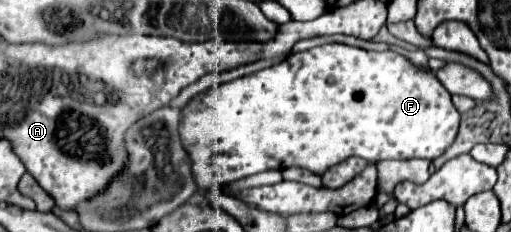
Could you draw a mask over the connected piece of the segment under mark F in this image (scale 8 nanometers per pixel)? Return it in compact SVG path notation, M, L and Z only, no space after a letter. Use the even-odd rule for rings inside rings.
M325 44L319 48L311 48L299 54L291 54L287 56L283 62L259 70L255 74L231 80L227 84L219 84L207 92L203 92L203 96L195 96L181 114L181 124L179 124L179 136L181 136L181 144L183 150L187 152L189 160L191 160L191 174L195 184L205 190L211 186L221 186L221 184L229 184L265 170L283 170L289 166L299 166L299 168L307 168L313 174L323 174L327 172L331 166L351 158L351 156L359 156L365 158L367 162L379 162L379 160L409 160L409 158L425 158L425 160L435 160L439 158L455 140L455 134L459 130L459 112L451 102L451 94L441 86L439 80L435 80L433 72L423 72L417 70L407 58L387 50L387 52L367 52L361 48L351 48L351 46L343 46L343 44Z

